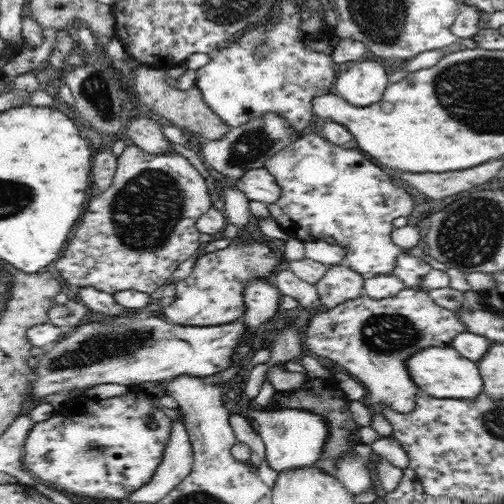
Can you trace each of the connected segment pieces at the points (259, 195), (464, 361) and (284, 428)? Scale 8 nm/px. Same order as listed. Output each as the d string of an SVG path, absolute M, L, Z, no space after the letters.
M252 168L242 171L241 174L238 187L250 201L274 204L276 200L280 200L282 191L276 179L265 168Z
M453 347L424 348L406 360L406 367L410 371L412 381L429 397L475 400L485 391L478 363L462 356Z
M257 407L247 413L258 422L257 433L265 444L265 460L276 472L313 466L320 458L329 437L329 428L319 414L300 409L267 410Z

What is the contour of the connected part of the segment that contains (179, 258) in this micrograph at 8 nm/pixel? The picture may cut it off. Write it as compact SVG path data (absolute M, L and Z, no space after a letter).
M136 145L127 146L124 151L117 156L117 169L114 173L111 185L99 195L91 198L88 208L86 208L85 213L82 215L81 222L78 222L78 225L76 225L74 236L70 238L68 246L64 248L64 254L62 254L61 258L56 260L56 269L62 276L62 281L65 285L77 287L78 289L96 288L97 290L110 295L114 295L121 291L134 290L151 295L172 277L172 274L174 274L174 271L180 264L190 257L196 257L196 252L198 252L198 248L200 248L202 242L200 242L201 232L195 224L201 214L208 212L208 209L212 205L211 201L212 198L210 198L206 179L204 179L204 176L202 176L202 174L200 174L200 172L198 172L184 156L175 152L166 152L166 154L148 154Z

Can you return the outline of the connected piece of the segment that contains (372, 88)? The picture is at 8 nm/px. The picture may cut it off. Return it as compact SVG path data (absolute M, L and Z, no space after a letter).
M368 60L355 63L335 79L336 94L354 106L380 102L388 86L388 75L380 63Z

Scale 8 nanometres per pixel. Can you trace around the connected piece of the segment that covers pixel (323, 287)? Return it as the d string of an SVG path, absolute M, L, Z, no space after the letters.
M344 264L332 266L315 286L326 310L363 296L364 279Z

